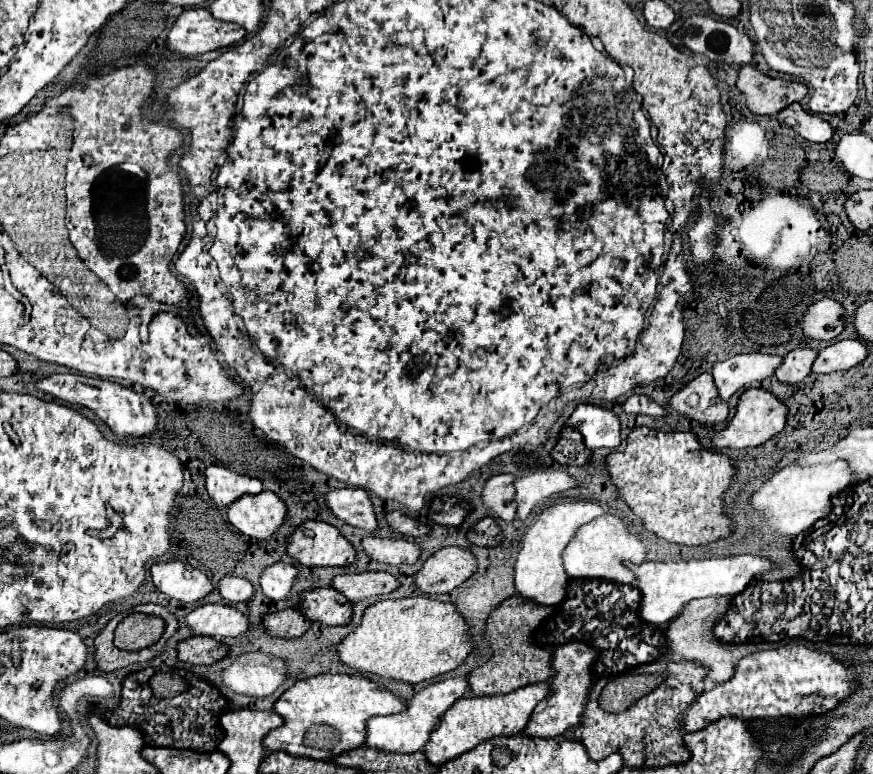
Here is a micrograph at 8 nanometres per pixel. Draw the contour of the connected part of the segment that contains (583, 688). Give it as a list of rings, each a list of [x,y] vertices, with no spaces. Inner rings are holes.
[[[569,642],[565,646],[555,648],[553,662],[551,662],[555,668],[555,676],[549,680],[551,694],[537,704],[523,734],[541,736],[541,738],[555,738],[555,736],[561,736],[561,734],[571,732],[581,726],[583,710],[585,710],[587,698],[589,698],[591,686],[595,684],[595,676],[593,676],[595,660],[597,660],[595,648],[591,648],[583,642]]]

